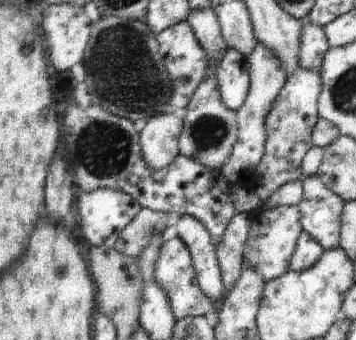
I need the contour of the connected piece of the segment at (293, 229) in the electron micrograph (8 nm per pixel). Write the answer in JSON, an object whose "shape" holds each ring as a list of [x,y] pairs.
{"shape":[[[274,207],[266,211],[255,211],[250,215],[248,239],[244,248],[243,261],[260,273],[264,283],[282,277],[290,270],[290,259],[294,255],[296,244],[303,227],[300,225],[300,211],[296,207]]]}

